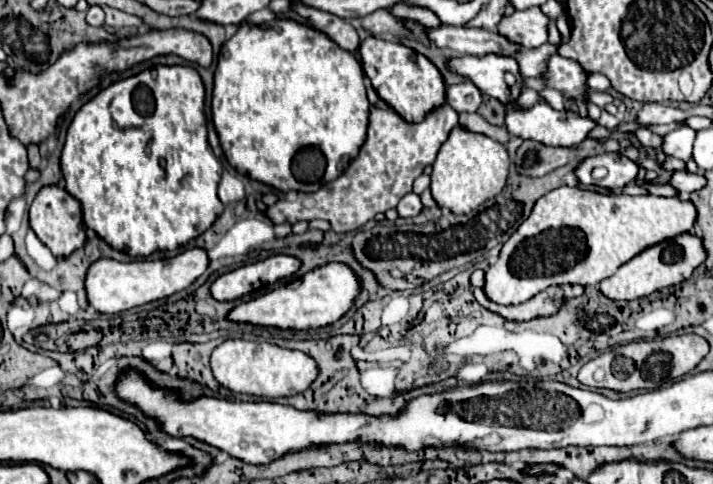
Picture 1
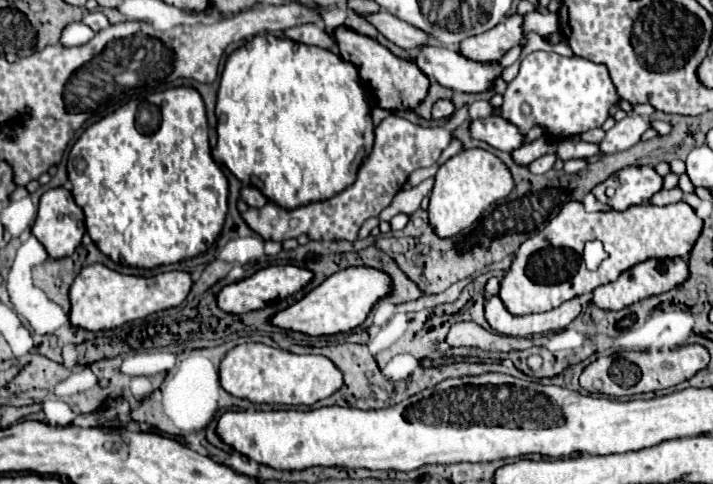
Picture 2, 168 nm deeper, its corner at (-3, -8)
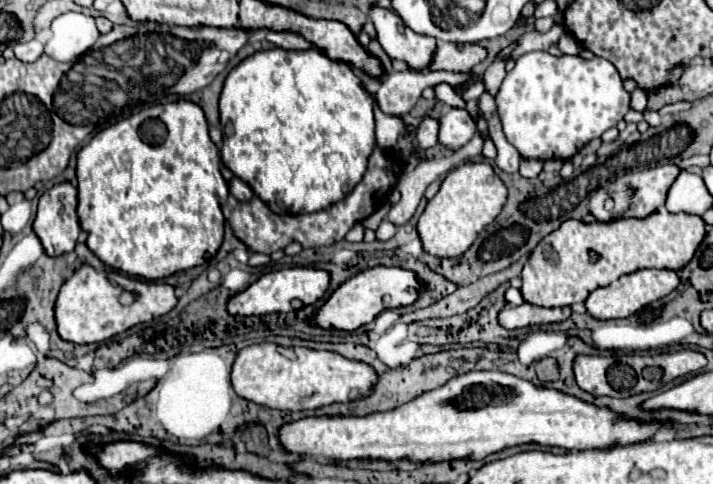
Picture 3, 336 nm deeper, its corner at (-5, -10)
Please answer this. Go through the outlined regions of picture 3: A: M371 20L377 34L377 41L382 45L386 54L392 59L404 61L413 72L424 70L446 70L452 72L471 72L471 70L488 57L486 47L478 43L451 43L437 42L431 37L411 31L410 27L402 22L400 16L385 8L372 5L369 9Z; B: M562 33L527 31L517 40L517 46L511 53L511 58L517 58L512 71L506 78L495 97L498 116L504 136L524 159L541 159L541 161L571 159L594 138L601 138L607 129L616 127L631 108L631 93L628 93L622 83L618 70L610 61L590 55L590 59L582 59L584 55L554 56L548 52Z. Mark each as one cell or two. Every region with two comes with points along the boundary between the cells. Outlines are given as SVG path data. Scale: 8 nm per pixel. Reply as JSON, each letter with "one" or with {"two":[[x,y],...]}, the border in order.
{"A":{"two":[[437,42],[436,52],[433,55],[433,61],[429,69]]},"B":{"two":[[547,50],[524,52],[517,58]]}}

